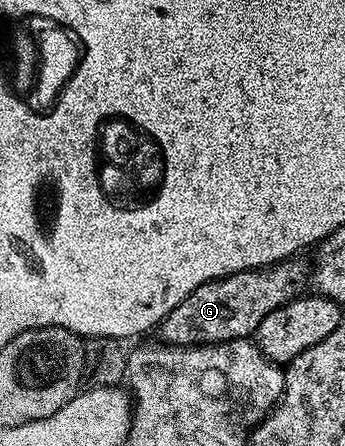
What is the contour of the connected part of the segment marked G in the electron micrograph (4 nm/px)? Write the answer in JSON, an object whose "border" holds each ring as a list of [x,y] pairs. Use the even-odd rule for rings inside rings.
{"border":[[[294,256],[265,269],[247,269],[203,283],[163,319],[159,325],[160,339],[164,343],[183,347],[248,339],[254,335],[265,315],[304,291],[303,286],[310,277],[310,267],[299,259]]]}

